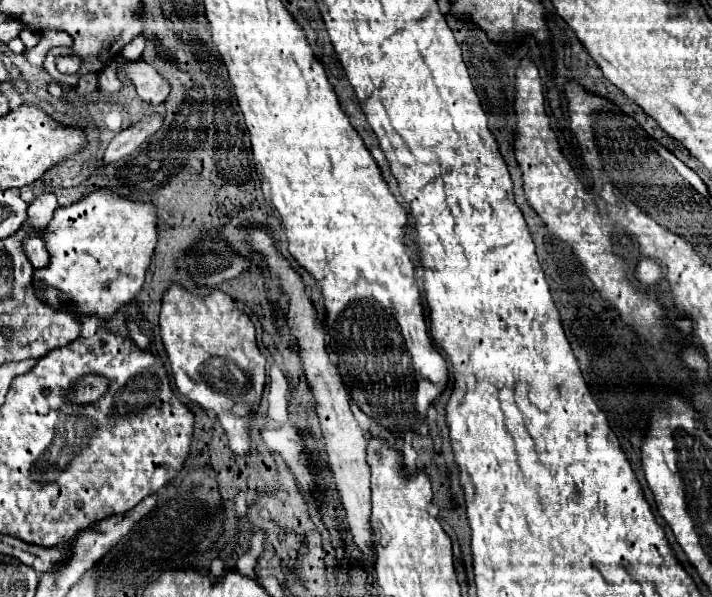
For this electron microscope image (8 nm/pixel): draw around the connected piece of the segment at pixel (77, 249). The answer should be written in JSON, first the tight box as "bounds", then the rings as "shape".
{"bounds":[32,189,156,321],"shape":[[[104,189],[94,191],[82,201],[58,209],[48,223],[44,243],[50,253],[50,267],[34,271],[32,291],[42,299],[48,287],[58,289],[70,297],[62,309],[74,311],[78,317],[94,315],[110,321],[142,289],[156,237],[156,207],[152,203],[122,199]]]}

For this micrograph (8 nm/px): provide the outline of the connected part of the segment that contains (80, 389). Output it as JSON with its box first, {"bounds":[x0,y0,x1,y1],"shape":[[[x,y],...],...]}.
{"bounds":[72,375,108,403],"shape":[[[86,375],[76,383],[76,389],[72,393],[76,403],[96,403],[108,389],[108,381],[98,375]]]}

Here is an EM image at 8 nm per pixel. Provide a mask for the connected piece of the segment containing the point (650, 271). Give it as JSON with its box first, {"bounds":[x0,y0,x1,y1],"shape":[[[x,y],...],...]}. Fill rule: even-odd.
{"bounds":[636,259,660,285],"shape":[[[642,259],[636,267],[636,275],[640,281],[644,281],[646,285],[652,285],[660,279],[660,265],[654,259]]]}

